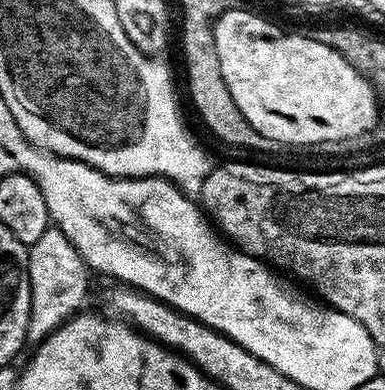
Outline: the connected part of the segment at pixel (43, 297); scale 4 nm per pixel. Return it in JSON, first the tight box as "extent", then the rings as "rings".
{"extent":[26,226,91,345],"rings":[[[50,226],[39,234],[39,238],[33,244],[28,245],[29,249],[29,285],[31,286],[31,310],[29,311],[29,325],[27,326],[26,341],[30,345],[42,344],[44,340],[59,327],[65,324],[72,316],[77,315],[86,307],[85,299],[89,296],[89,276],[91,269],[85,263],[85,259],[75,250],[75,246],[56,226]]]}

